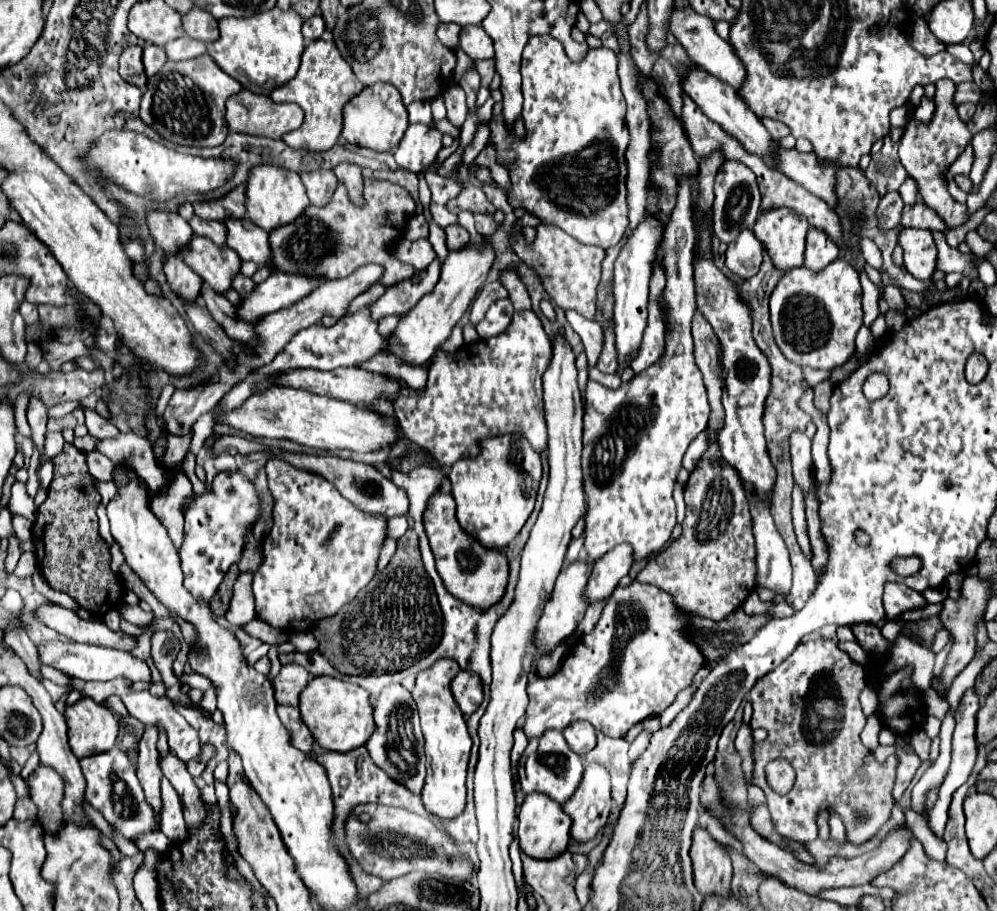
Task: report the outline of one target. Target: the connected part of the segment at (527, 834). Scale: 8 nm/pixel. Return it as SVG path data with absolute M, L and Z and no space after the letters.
M527 795L525 797L521 811L519 811L519 841L521 841L521 849L529 857L555 859L563 851L567 851L567 845L571 839L569 827L571 827L571 819L569 819L569 815L565 815L565 811L561 807L557 807L557 803L553 803L551 799L545 799L545 795Z

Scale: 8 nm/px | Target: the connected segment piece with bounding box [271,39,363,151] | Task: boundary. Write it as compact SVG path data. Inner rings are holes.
M325 39L313 41L303 51L303 59L301 59L301 67L299 67L297 75L289 83L285 83L283 87L277 87L271 93L273 101L297 103L305 113L303 125L299 129L283 135L283 141L293 149L329 151L337 143L337 137L341 135L341 127L343 127L341 109L343 109L343 105L349 99L353 99L361 89L363 89L363 85L357 83L357 77L353 75L349 63L341 57L335 43L325 41Z

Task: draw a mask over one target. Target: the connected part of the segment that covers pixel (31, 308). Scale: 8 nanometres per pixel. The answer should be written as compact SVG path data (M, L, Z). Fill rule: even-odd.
M28 301L21 303L19 312L27 325L34 324L39 318L37 306L29 303Z

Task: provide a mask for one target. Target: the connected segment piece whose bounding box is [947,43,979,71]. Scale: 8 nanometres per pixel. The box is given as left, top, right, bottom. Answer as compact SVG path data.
M964 43L949 44L947 51L957 60L972 66L972 70L978 69L978 62L975 61L969 47Z

